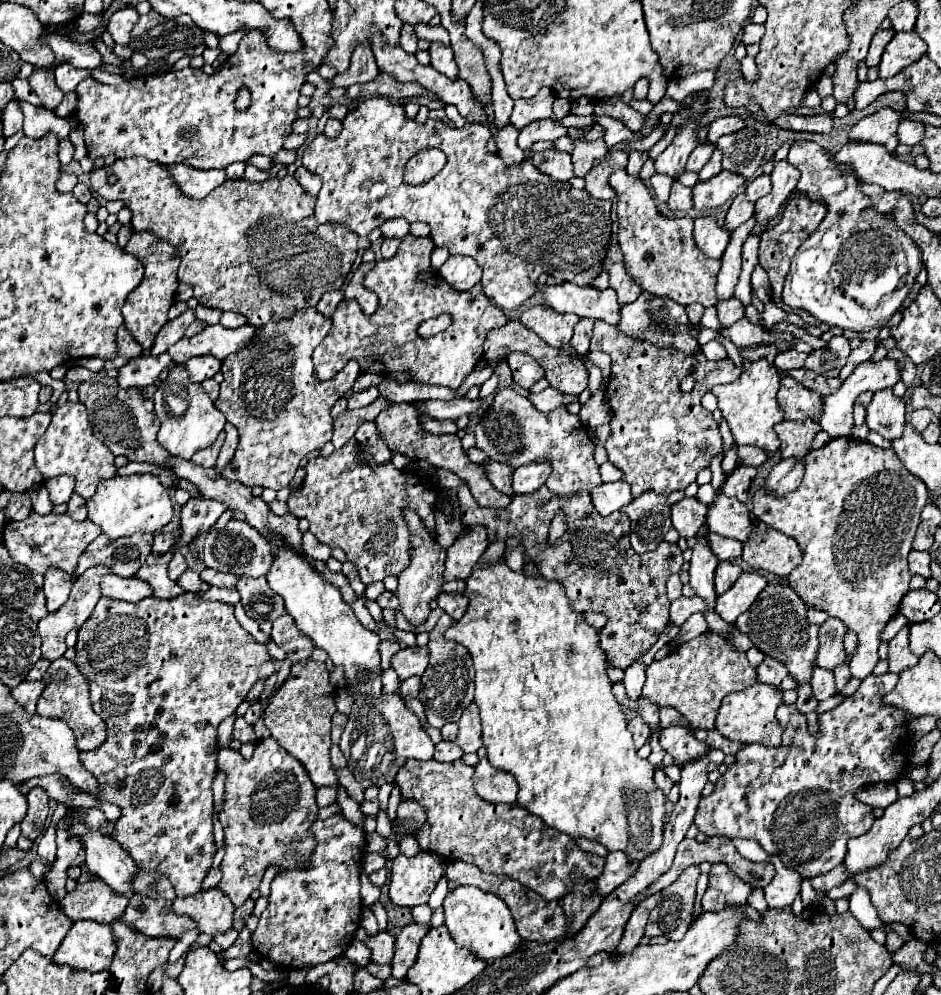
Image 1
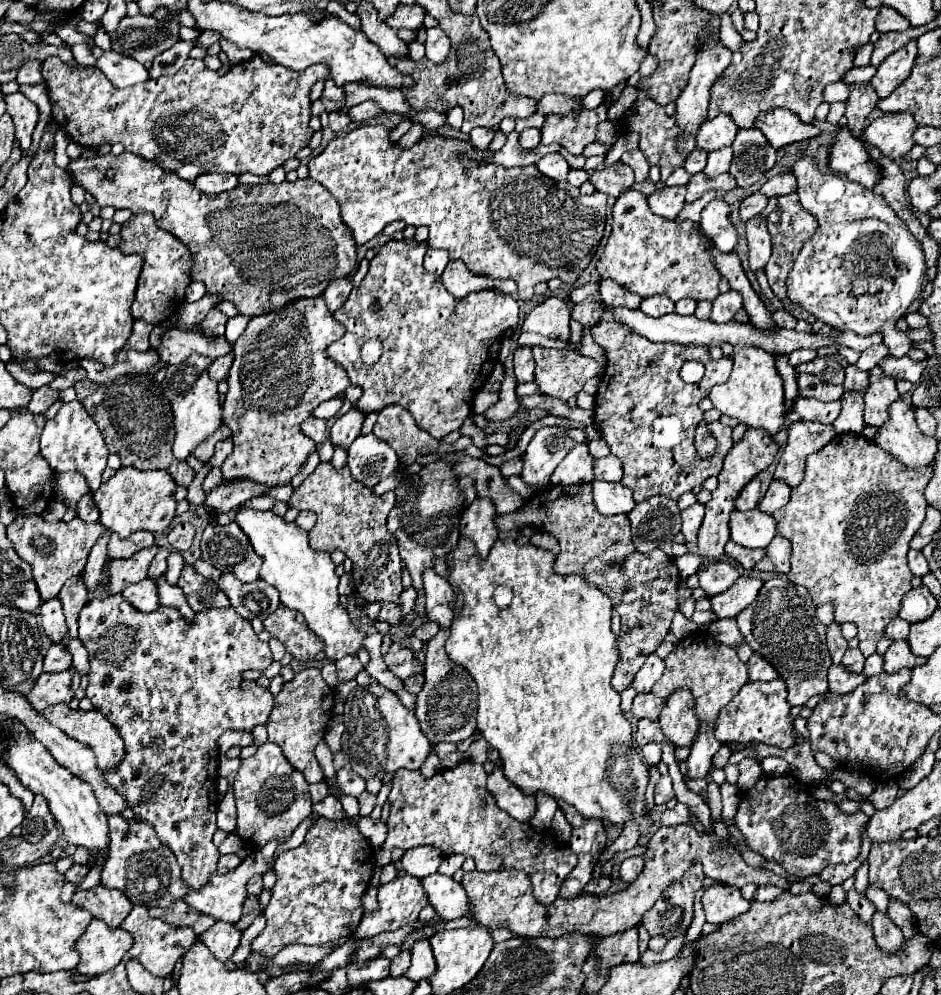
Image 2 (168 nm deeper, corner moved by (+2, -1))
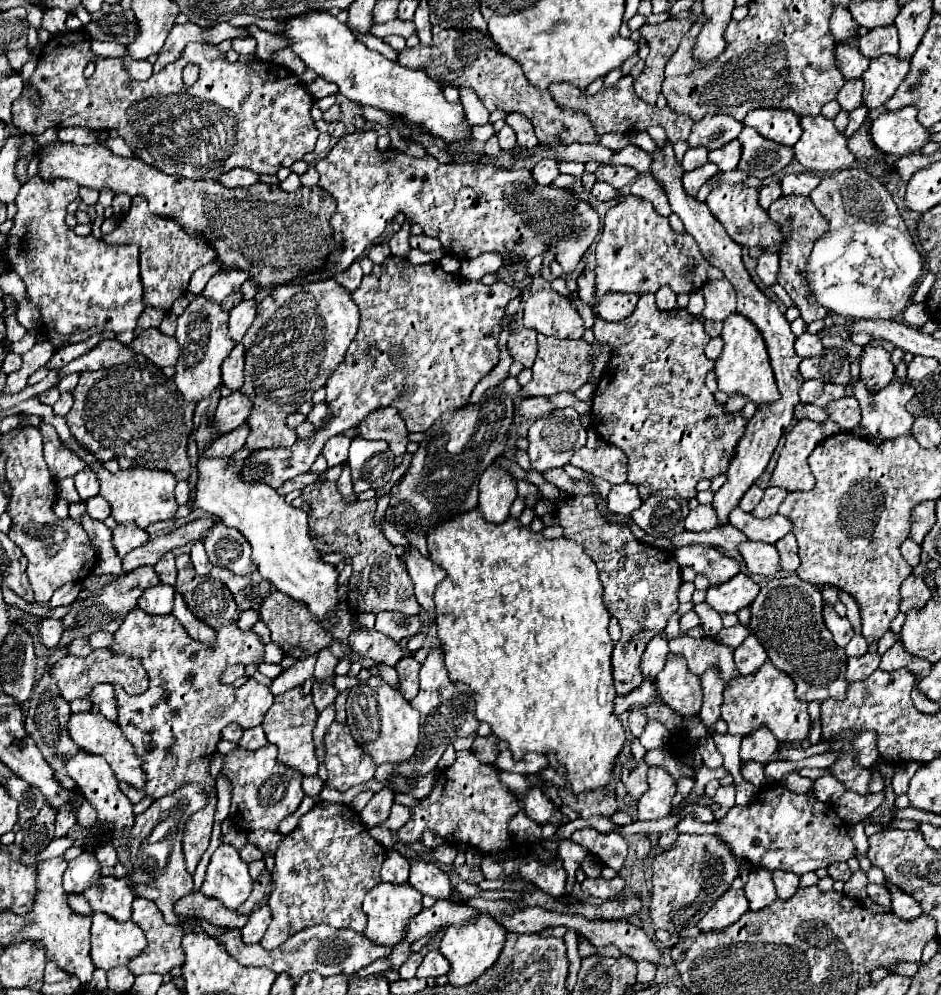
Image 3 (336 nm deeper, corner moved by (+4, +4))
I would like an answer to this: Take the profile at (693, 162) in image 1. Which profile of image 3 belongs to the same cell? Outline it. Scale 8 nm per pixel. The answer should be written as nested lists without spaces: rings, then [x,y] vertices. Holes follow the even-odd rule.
[[[698,146],[698,148],[688,148],[688,152],[684,154],[684,160],[682,160],[682,168],[684,170],[696,170],[700,168],[702,164],[708,162],[708,150],[704,146]]]

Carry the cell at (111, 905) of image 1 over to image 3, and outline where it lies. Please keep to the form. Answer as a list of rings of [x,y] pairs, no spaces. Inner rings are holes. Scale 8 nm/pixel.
[[[98,878],[90,890],[84,890],[82,896],[94,912],[104,912],[118,922],[130,920],[134,892],[126,878]]]

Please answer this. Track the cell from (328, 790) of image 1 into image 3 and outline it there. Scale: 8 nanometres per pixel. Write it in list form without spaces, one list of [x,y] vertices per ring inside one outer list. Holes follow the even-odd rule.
[[[308,776],[308,778],[302,780],[302,790],[304,790],[308,796],[312,796],[312,798],[320,796],[322,788],[324,788],[324,782],[322,782],[318,776]]]

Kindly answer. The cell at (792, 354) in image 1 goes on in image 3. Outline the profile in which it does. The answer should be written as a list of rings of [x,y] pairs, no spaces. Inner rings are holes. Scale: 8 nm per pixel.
[[[804,332],[802,336],[796,338],[796,354],[800,358],[808,358],[808,356],[818,356],[824,350],[822,342],[816,338],[816,334]]]

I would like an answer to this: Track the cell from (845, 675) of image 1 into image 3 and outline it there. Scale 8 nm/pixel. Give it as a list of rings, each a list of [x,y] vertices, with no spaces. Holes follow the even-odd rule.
[[[856,634],[848,644],[846,644],[846,654],[848,654],[848,658],[860,658],[862,654],[866,654],[868,652],[868,644],[866,644],[866,640],[860,636],[860,634]]]

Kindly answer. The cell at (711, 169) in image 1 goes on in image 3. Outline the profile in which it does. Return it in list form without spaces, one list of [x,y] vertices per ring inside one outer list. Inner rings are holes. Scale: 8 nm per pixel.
[[[728,142],[726,146],[720,146],[718,150],[710,150],[708,152],[708,160],[712,164],[716,164],[722,172],[726,170],[734,170],[738,160],[740,160],[740,142]]]

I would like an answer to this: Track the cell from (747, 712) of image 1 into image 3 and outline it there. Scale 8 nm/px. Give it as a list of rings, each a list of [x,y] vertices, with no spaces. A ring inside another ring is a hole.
[[[766,662],[756,674],[736,676],[724,690],[722,702],[722,720],[728,724],[730,734],[748,736],[754,730],[766,726],[778,742],[796,742],[806,740],[810,716],[806,712],[806,702],[800,702],[794,694],[794,682],[784,672],[776,670]]]

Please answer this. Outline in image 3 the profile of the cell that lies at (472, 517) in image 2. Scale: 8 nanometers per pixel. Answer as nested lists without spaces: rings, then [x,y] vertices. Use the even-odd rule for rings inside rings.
[[[490,466],[482,474],[478,488],[478,510],[488,522],[502,524],[508,518],[510,506],[516,498],[516,486],[512,476],[496,466]]]

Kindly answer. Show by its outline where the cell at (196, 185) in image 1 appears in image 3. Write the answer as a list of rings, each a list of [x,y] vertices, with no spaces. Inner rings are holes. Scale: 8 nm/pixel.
[[[234,168],[226,174],[222,174],[216,182],[220,182],[226,188],[238,188],[238,186],[246,188],[246,186],[258,182],[258,174],[254,174],[252,170],[246,170],[246,168]]]

